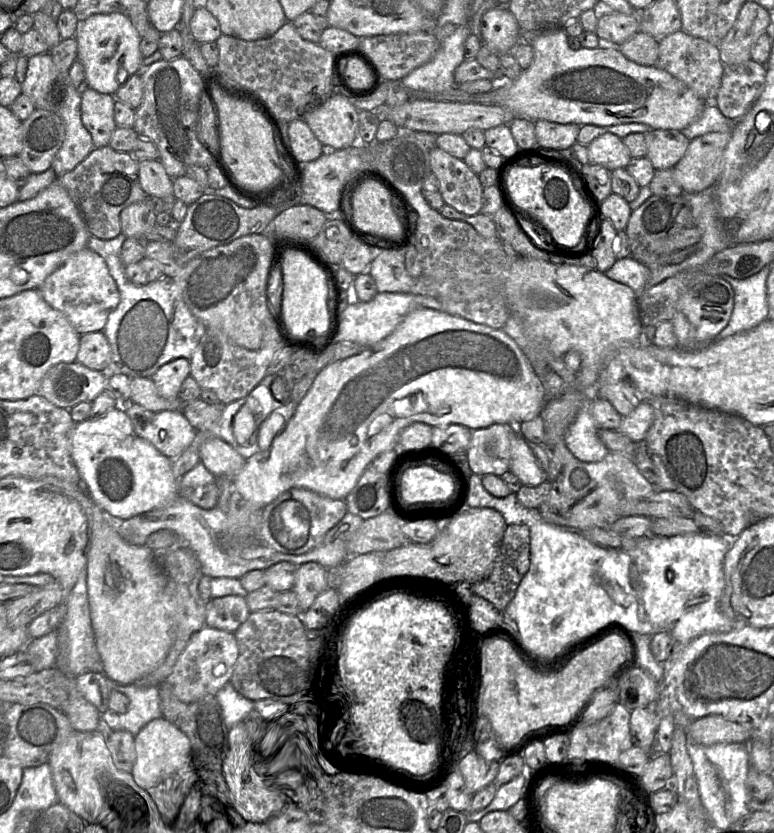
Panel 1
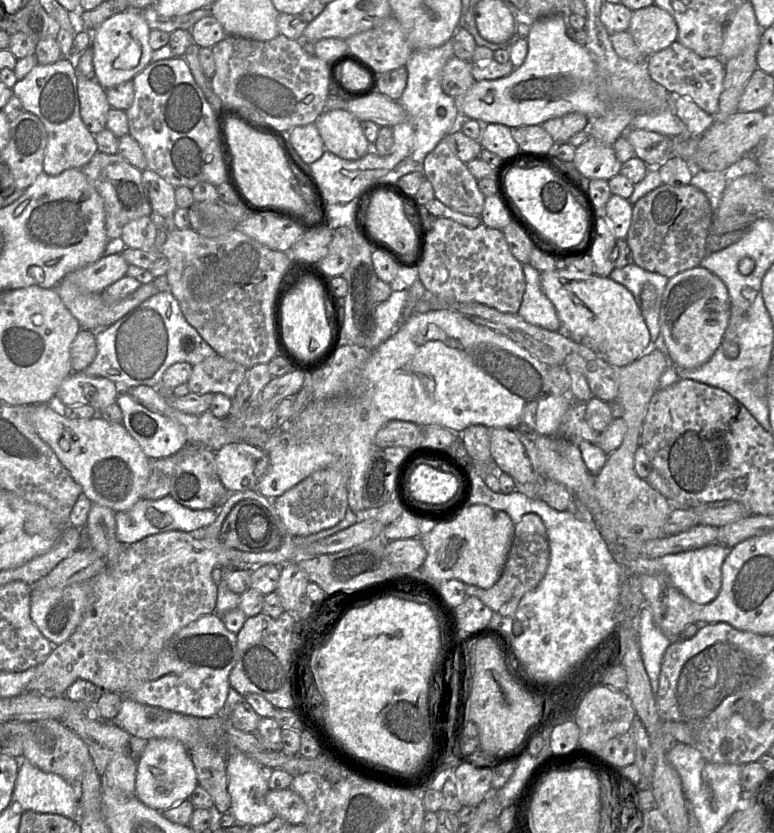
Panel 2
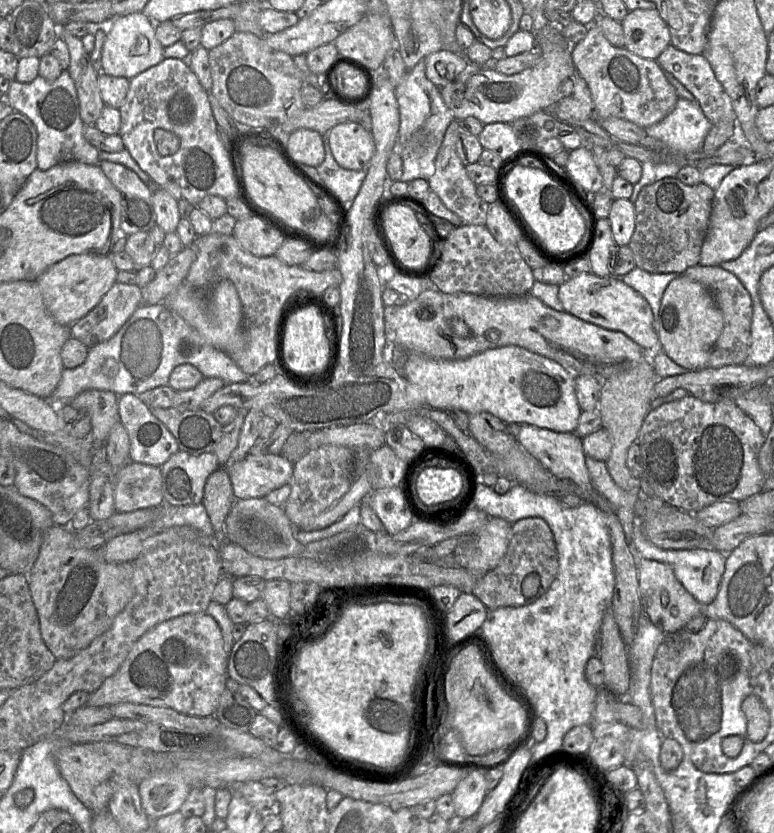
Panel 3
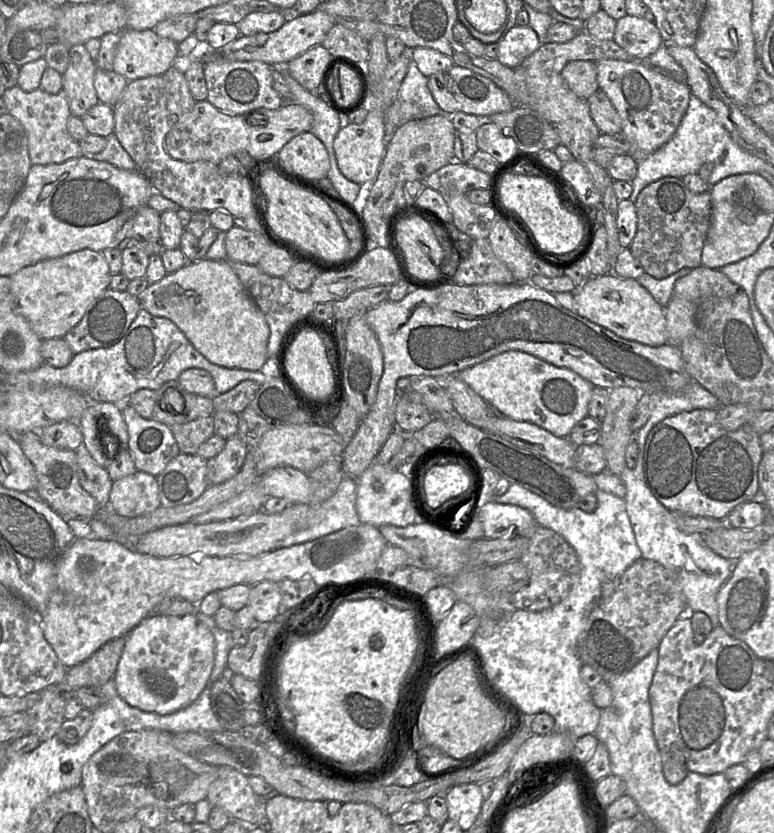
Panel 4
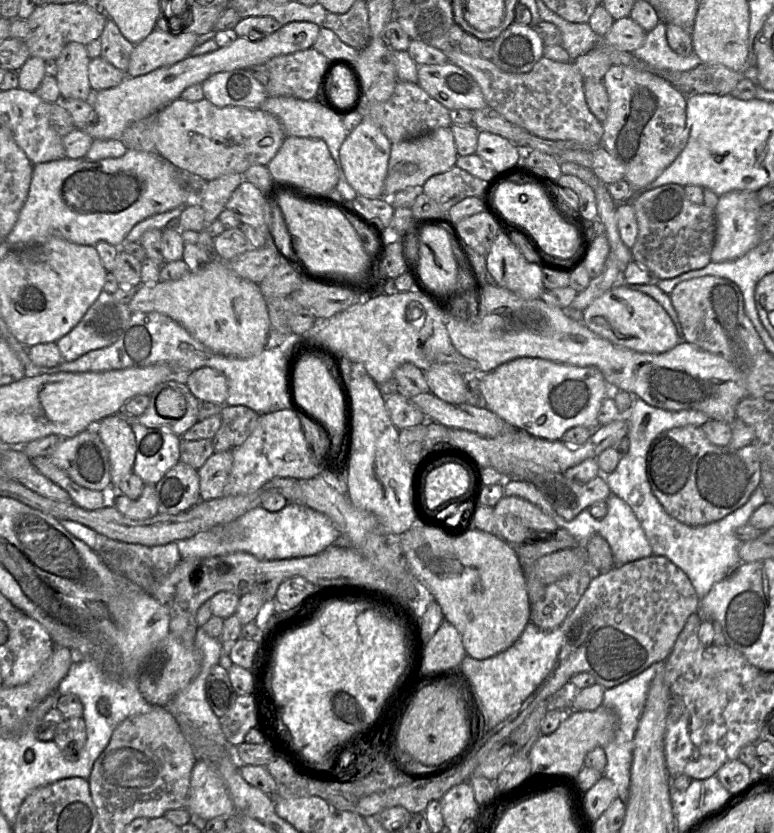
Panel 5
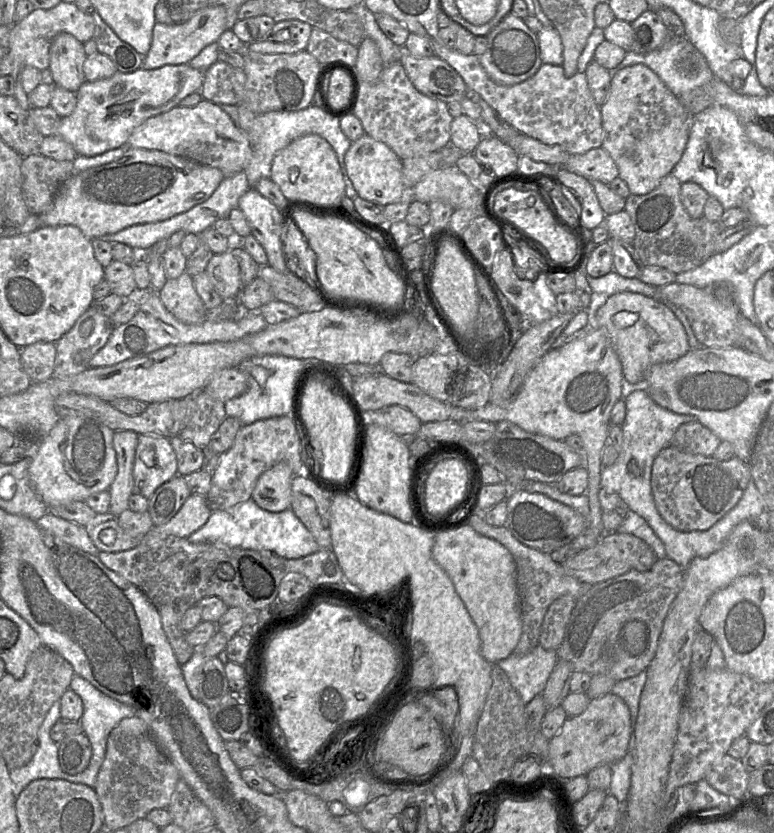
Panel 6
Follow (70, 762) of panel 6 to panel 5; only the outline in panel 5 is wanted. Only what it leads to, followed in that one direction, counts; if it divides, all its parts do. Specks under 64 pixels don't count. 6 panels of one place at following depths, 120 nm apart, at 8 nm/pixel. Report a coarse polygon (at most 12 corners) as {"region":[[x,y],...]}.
{"region":[[65,719],[54,742],[63,757],[77,761],[87,740],[84,719]]}

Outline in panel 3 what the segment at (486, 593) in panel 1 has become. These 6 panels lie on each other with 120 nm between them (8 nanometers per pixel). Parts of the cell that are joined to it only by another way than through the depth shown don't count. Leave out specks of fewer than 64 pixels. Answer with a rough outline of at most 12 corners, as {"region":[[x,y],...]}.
{"region":[[538,517],[512,524],[499,564],[472,590],[488,610],[543,596],[559,569]]}

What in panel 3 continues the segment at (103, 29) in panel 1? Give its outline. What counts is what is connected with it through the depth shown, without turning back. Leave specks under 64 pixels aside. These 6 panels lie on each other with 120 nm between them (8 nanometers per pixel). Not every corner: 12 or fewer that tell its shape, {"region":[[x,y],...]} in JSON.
{"region":[[143,11],[114,18],[102,73],[132,79],[164,59]]}

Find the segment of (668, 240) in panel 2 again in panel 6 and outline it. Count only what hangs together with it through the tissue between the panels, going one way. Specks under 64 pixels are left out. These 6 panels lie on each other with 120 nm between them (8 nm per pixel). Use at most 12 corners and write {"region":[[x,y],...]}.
{"region":[[670,173],[624,208],[643,265],[676,275],[714,255],[718,223],[694,219]]}

